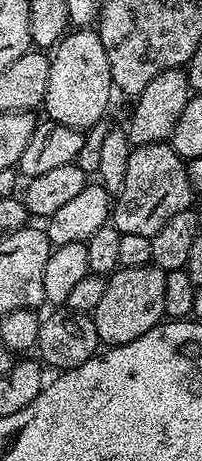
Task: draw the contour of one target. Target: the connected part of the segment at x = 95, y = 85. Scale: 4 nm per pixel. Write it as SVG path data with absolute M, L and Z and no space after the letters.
M74 28L54 47L48 68L48 92L44 92L42 106L45 117L73 130L90 130L107 116L110 90L115 89L112 72L108 68L108 52L100 40L97 29Z

